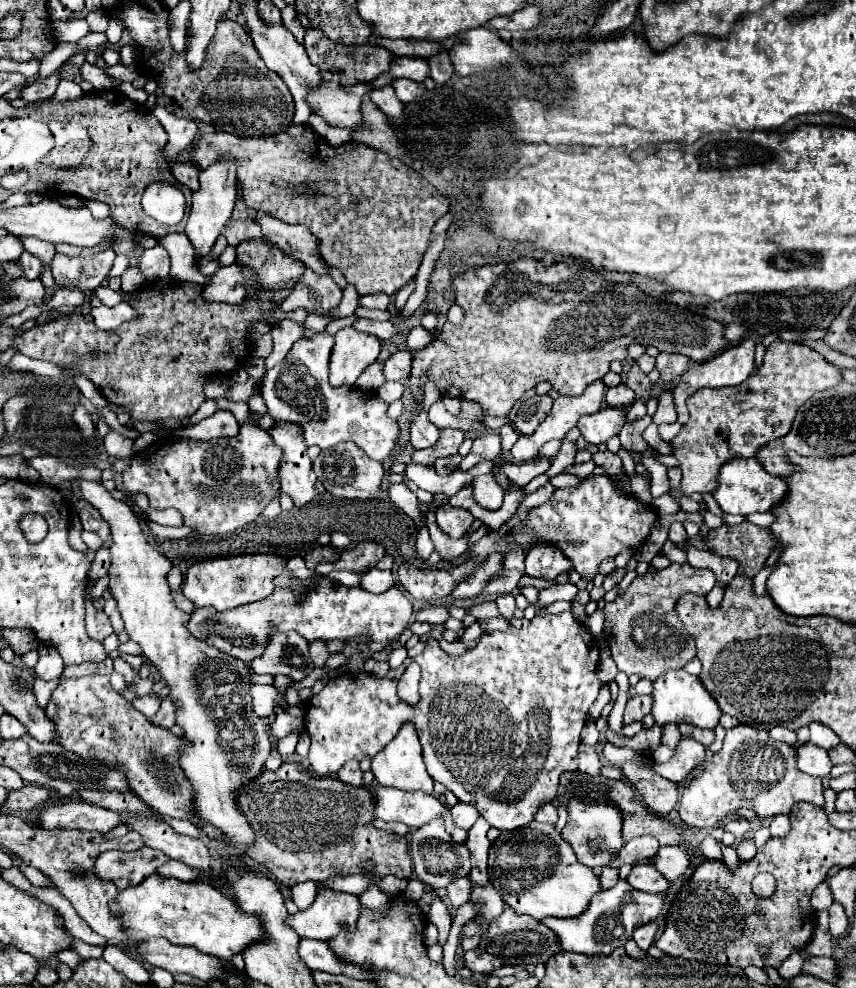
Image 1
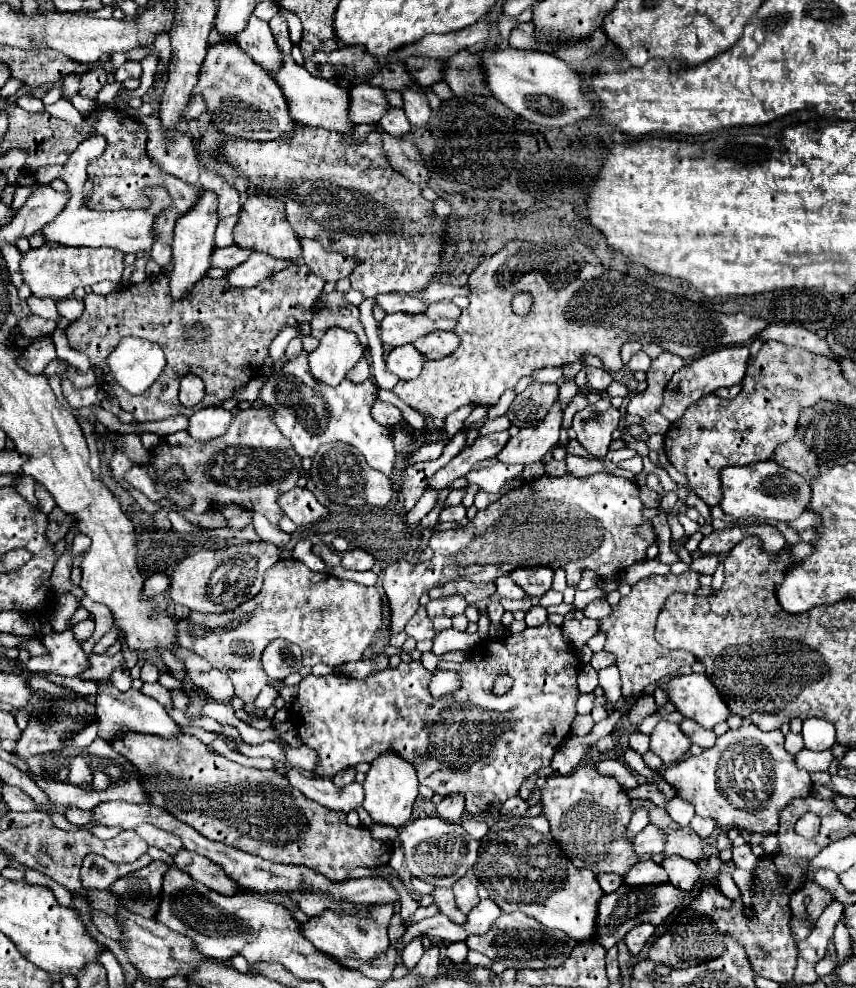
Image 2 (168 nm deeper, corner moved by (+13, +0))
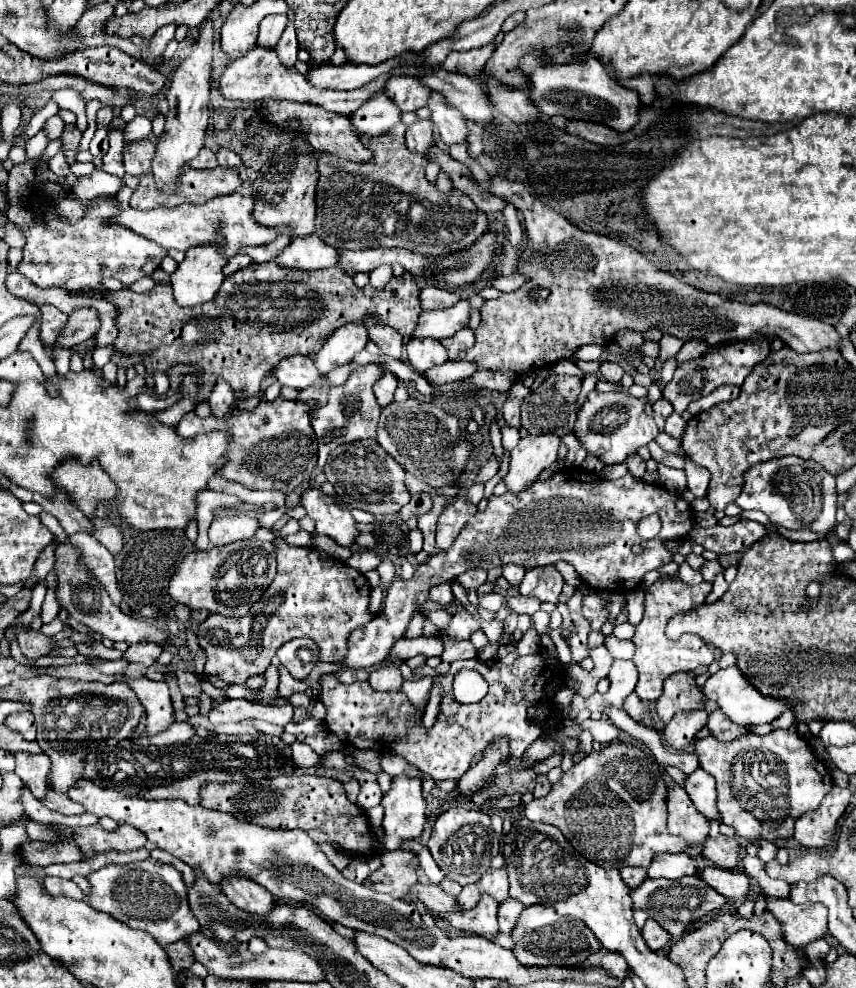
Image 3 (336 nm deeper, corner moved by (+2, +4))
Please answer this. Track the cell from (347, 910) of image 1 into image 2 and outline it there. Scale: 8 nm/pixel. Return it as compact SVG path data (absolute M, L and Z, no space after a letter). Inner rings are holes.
M375 906L375 910L371 910L371 916L375 916L377 920L375 922L359 922L359 918L339 918L337 914L331 914L331 910L325 910L319 918L311 918L311 922L301 924L301 926L303 926L303 934L307 934L307 938L313 942L313 946L323 950L325 954L331 954L337 960L353 958L353 960L369 962L369 960L383 956L389 948L387 926L393 916L393 908L391 906Z

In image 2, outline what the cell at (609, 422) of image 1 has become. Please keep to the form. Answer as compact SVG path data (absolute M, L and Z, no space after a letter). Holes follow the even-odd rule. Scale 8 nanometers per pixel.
M605 396L595 404L579 410L573 416L573 430L579 444L599 462L605 462L609 446L613 442L613 432L619 426L621 412Z

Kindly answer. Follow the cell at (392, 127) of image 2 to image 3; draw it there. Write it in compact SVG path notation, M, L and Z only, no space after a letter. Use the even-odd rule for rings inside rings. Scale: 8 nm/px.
M416 120L406 128L406 146L412 152L426 154L426 150L432 146L432 124L430 120Z

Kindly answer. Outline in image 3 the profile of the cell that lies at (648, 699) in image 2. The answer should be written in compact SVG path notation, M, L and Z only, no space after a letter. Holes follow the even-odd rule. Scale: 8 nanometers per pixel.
M694 672L672 674L670 678L666 678L662 696L656 702L656 714L664 724L670 722L670 718L678 712L700 710L704 706L702 692L694 684L694 678Z

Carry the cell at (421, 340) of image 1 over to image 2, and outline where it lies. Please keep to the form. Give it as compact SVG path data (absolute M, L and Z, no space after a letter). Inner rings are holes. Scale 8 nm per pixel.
M437 330L435 334L427 334L427 338L419 338L413 346L429 360L439 360L453 354L453 350L459 346L459 336L455 332Z

